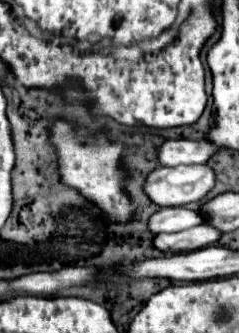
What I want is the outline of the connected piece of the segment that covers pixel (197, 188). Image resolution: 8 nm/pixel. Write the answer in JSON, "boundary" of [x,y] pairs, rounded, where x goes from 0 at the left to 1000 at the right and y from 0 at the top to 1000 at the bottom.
{"boundary":[[[866,492],[657,505],[623,523],[607,577],[665,619],[782,619],[849,601],[900,565],[900,517]]]}

